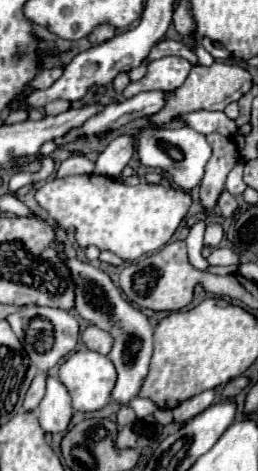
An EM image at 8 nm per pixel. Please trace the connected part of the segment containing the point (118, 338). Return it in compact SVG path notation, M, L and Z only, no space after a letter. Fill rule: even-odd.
M58 253L58 259L62 259L70 271L70 277L74 279L74 309L76 313L90 321L92 325L106 329L112 335L112 349L108 353L108 359L114 363L118 371L118 381L112 391L112 399L120 405L130 405L138 419L144 419L146 415L152 415L158 405L150 399L138 397L140 385L144 383L150 367L152 357L152 325L148 315L144 315L140 309L136 309L128 299L122 297L120 289L112 283L112 279L96 269L90 263L80 263L78 259L70 259L64 253Z

